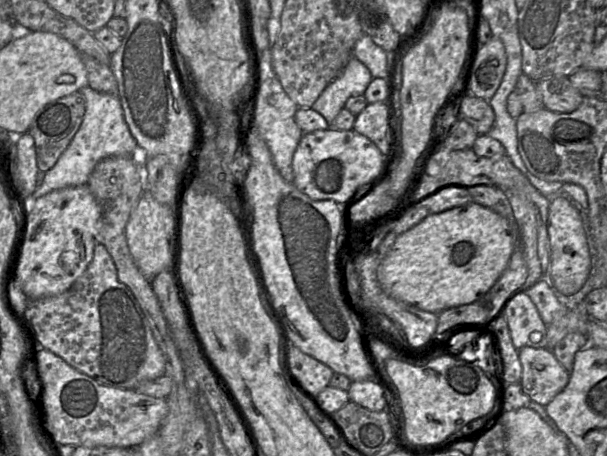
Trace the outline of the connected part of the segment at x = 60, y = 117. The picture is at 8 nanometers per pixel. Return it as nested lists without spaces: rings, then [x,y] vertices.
[[[75,91],[44,105],[34,116],[28,133],[33,137],[38,169],[51,169],[70,144],[78,131],[85,114],[86,99],[81,91]]]

